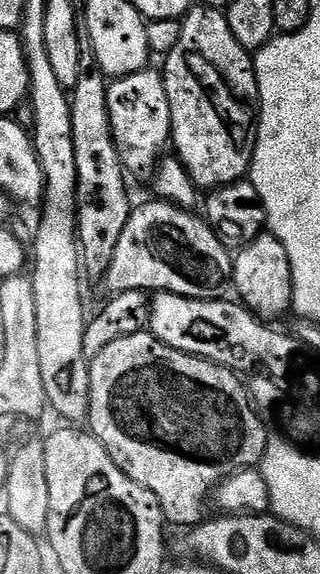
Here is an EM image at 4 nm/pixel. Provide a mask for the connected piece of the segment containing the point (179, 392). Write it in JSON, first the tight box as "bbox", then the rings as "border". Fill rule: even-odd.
{"bbox":[86,331,268,526],"border":[[[145,331],[126,335],[122,339],[114,339],[114,343],[110,343],[110,347],[102,347],[99,355],[91,358],[88,370],[90,371],[90,411],[86,422],[87,428],[93,437],[100,440],[102,447],[106,447],[110,459],[114,459],[114,463],[123,473],[130,475],[130,479],[134,479],[134,483],[138,483],[142,487],[154,491],[154,495],[158,495],[158,503],[164,512],[164,520],[169,526],[199,525],[201,521],[205,520],[207,513],[204,512],[207,511],[208,505],[210,509],[210,498],[213,496],[216,486],[238,471],[259,466],[260,460],[264,458],[264,452],[268,445],[268,431],[264,425],[263,416],[258,412],[257,406],[250,396],[249,386],[245,382],[243,385],[240,382],[243,380],[231,369],[216,365],[213,361],[178,351],[152,336],[151,332]]]}

